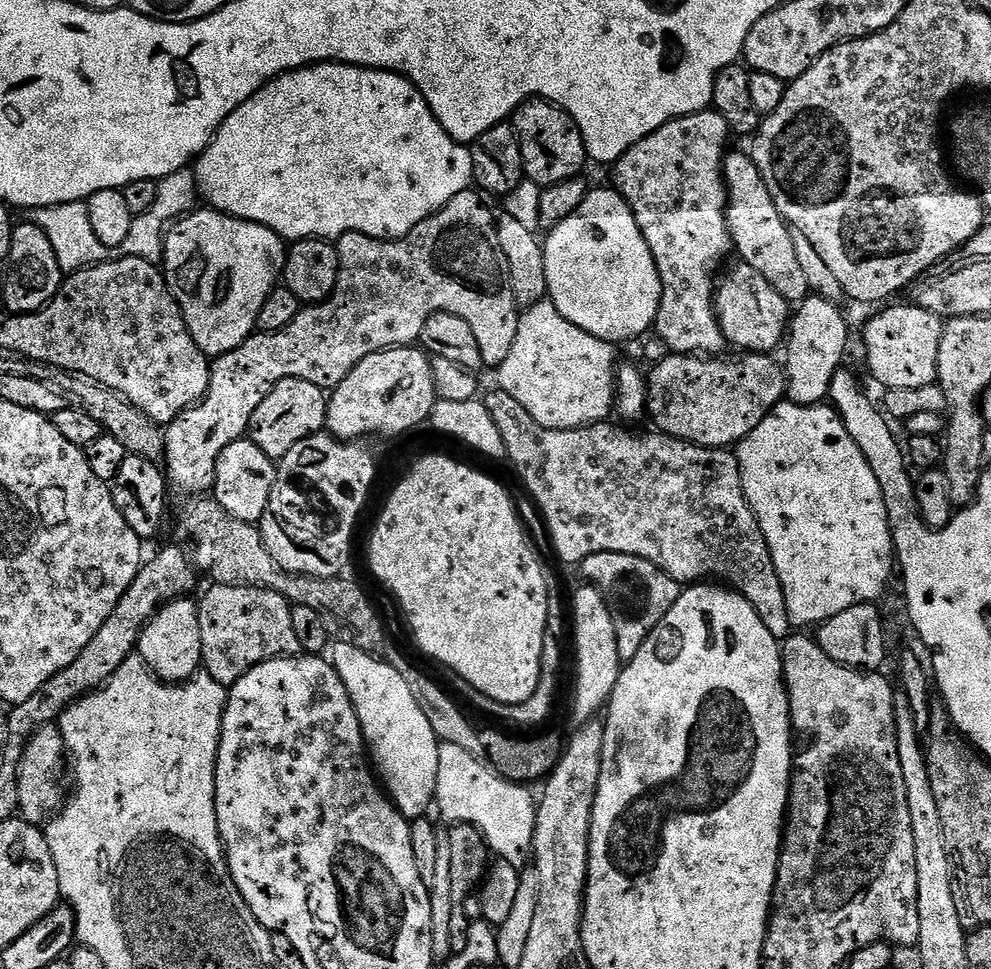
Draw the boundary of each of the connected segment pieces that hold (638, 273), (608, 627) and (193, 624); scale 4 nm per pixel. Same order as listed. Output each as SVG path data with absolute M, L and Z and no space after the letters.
M607 187L597 192L596 189L589 191L582 206L578 206L578 210L574 210L566 222L558 222L558 226L554 226L543 237L542 243L546 258L547 299L574 326L610 345L621 346L627 340L639 341L645 335L643 332L655 325L662 298L662 282L658 278L650 246L646 246L646 238L642 238L642 230L638 230L638 222L634 222L630 206L615 187Z
M583 587L570 596L572 632L576 635L576 697L572 700L572 716L580 726L597 719L607 709L622 667L618 638L614 634L614 618L608 604L596 588Z
M181 598L163 604L142 630L138 654L166 684L183 684L201 671L204 663L202 630L198 630L198 604L195 599Z

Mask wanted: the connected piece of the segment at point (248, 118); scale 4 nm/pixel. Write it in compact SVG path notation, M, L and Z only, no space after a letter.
M312 64L308 68L296 68L293 72L284 72L275 76L268 84L252 95L214 134L214 138L206 146L206 150L194 161L196 173L196 191L205 205L215 211L225 212L246 222L258 222L258 226L266 226L274 230L285 242L297 240L335 241L347 232L366 234L375 240L401 240L418 222L430 218L450 198L458 198L458 194L469 191L473 187L472 149L467 144L459 144L434 118L426 98L422 98L419 90L405 76L396 72L383 72L377 68L359 68L353 64Z

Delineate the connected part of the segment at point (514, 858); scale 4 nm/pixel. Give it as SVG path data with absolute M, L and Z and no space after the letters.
M441 743L438 758L438 785L435 787L436 810L452 824L470 824L479 829L489 849L499 859L518 869L525 867L532 853L536 800L525 785L510 783L497 775L479 757L472 756L453 743Z

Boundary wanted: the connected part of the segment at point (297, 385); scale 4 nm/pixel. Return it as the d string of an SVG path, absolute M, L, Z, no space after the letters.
M290 378L278 382L274 390L262 398L262 406L258 406L258 410L254 410L254 418L250 418L247 439L252 440L262 454L278 462L290 454L298 442L325 431L327 422L328 396L325 389L314 386L314 382Z

